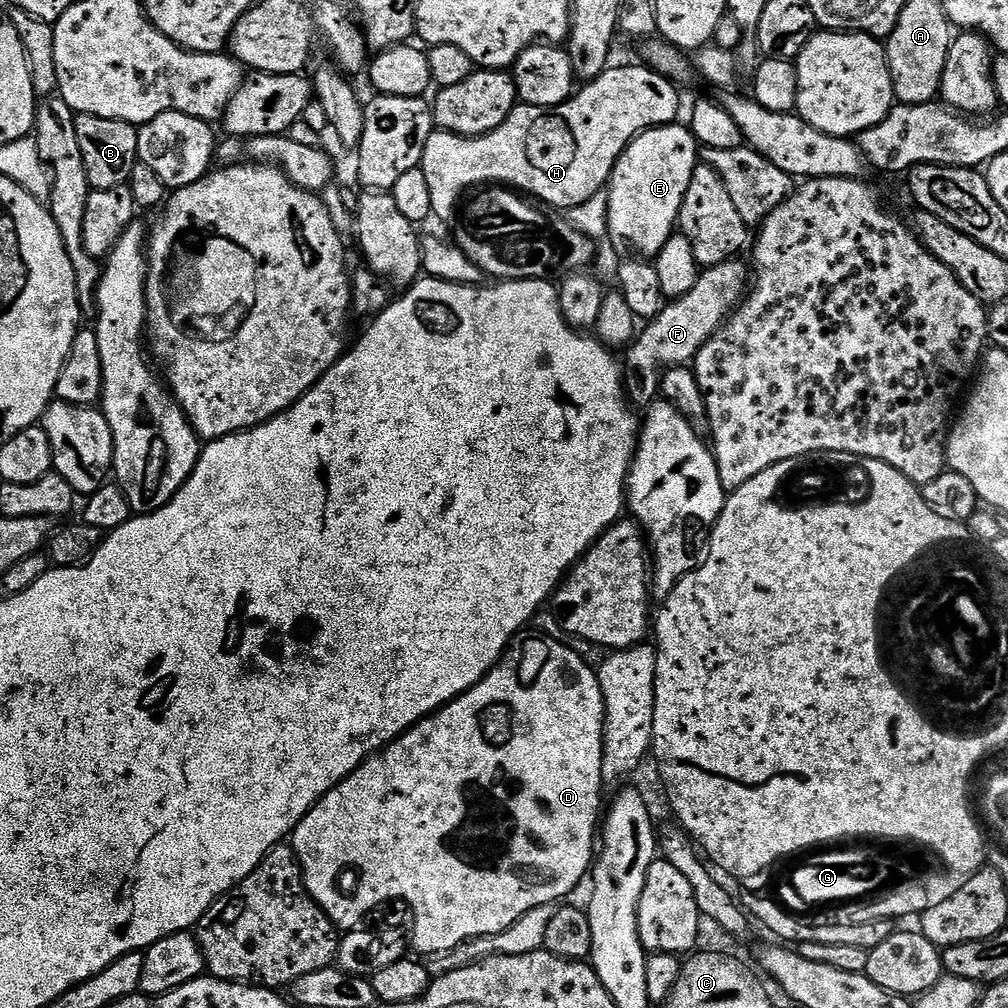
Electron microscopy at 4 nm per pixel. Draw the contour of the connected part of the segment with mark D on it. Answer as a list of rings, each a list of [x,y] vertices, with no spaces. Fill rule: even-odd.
[[[528,636],[517,639],[515,642],[508,645],[508,651],[504,653],[492,669],[487,672],[482,678],[482,682],[478,682],[470,690],[463,692],[457,700],[451,700],[449,704],[445,704],[443,708],[439,708],[437,712],[427,716],[420,723],[415,724],[410,731],[402,733],[401,736],[393,744],[388,744],[381,748],[379,752],[369,756],[364,763],[359,764],[341,784],[334,786],[326,795],[318,801],[306,815],[300,819],[300,825],[292,831],[290,837],[290,846],[296,852],[296,857],[300,859],[300,868],[304,871],[304,885],[306,890],[314,898],[314,902],[321,910],[323,910],[332,923],[340,930],[356,930],[361,927],[360,919],[363,916],[371,914],[375,908],[380,908],[383,904],[388,904],[391,900],[405,900],[412,907],[412,936],[410,932],[410,944],[413,949],[417,948],[421,952],[419,955],[424,958],[441,956],[450,950],[454,950],[458,946],[462,946],[467,940],[477,940],[479,936],[497,936],[499,932],[505,932],[510,926],[514,926],[514,922],[518,922],[518,918],[522,918],[522,914],[526,914],[530,910],[540,908],[543,904],[555,905],[556,900],[560,900],[563,896],[568,896],[580,883],[585,883],[586,877],[589,875],[590,869],[594,863],[594,853],[598,848],[598,825],[602,820],[602,804],[600,808],[600,791],[606,788],[604,775],[602,774],[602,762],[604,761],[604,699],[602,698],[602,686],[596,677],[597,669],[592,668],[575,652],[572,648],[567,648],[560,640],[555,640],[552,636]]]

